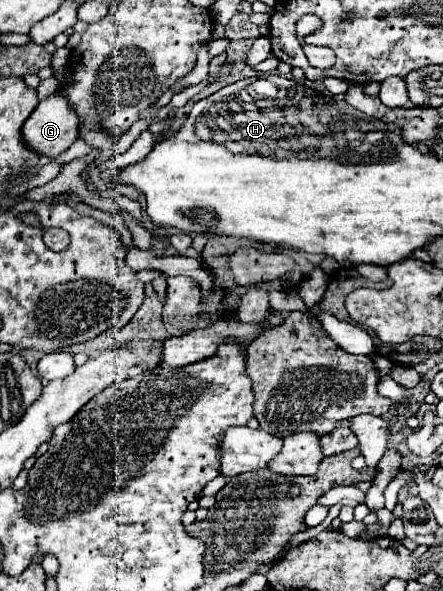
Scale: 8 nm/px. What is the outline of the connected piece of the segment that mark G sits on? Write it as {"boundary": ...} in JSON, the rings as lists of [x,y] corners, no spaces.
{"boundary":[[[60,94],[42,100],[22,126],[22,142],[34,152],[56,158],[78,138],[78,116]]]}

